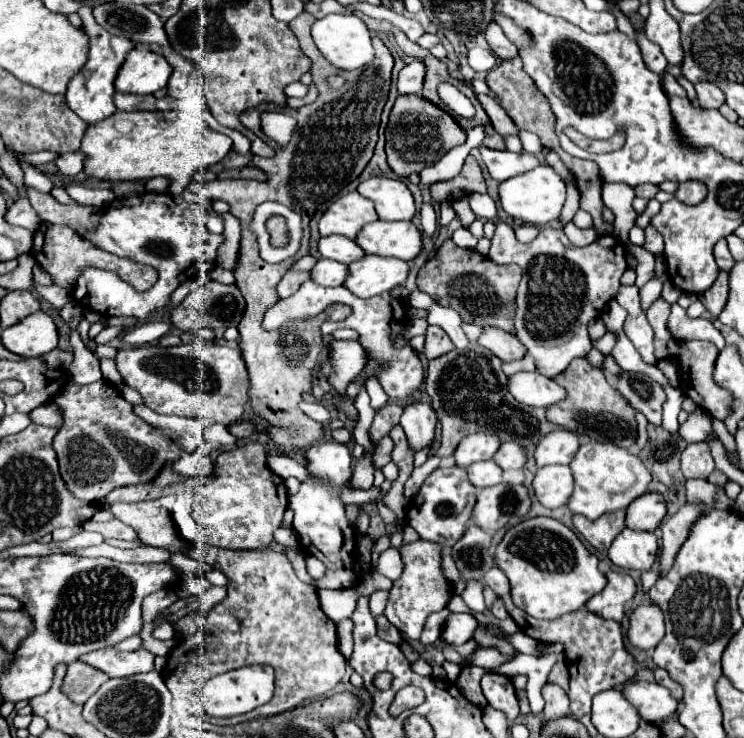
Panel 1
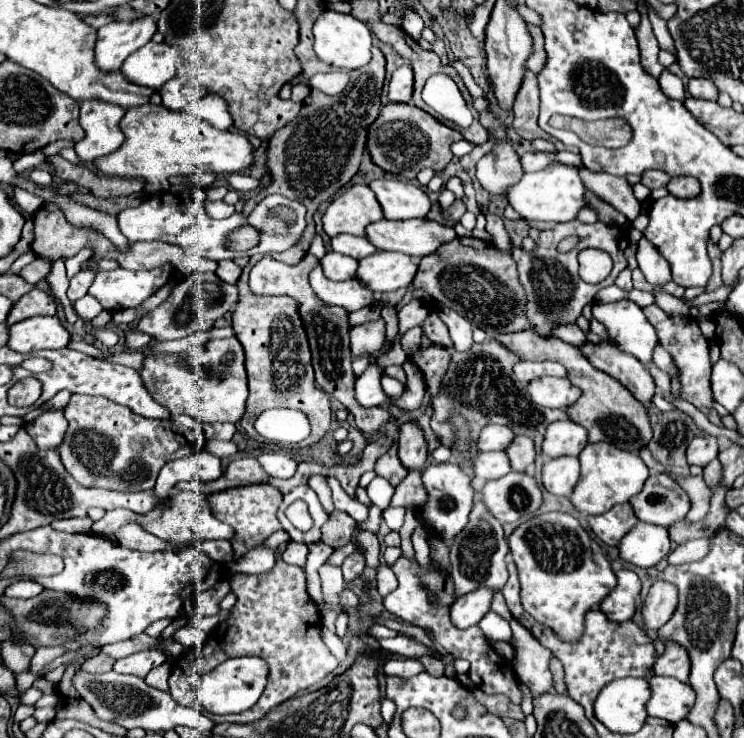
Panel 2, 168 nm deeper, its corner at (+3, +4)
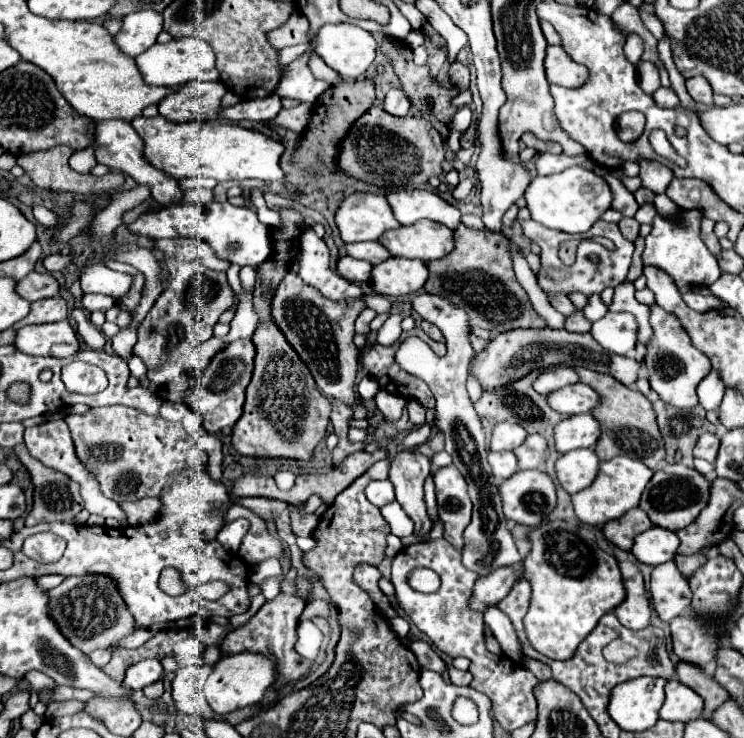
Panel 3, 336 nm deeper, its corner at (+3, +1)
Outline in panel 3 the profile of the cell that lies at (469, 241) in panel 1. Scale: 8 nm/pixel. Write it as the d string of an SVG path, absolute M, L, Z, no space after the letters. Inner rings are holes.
M417 221L409 227L397 227L385 231L379 243L393 257L421 259L423 263L441 259L453 251L453 231L435 221Z

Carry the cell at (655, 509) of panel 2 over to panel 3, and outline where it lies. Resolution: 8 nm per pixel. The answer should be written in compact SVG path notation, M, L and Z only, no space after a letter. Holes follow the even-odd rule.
M665 465L663 469L655 471L651 481L647 483L639 507L649 515L653 525L669 531L679 531L701 513L701 509L707 505L707 499L709 499L709 481L703 475L685 465Z

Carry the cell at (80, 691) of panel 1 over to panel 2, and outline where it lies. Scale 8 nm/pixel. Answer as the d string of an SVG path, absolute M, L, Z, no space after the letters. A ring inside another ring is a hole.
M99 654L99 656L83 662L83 670L87 670L87 672L109 672L113 668L113 662L115 662L113 658Z

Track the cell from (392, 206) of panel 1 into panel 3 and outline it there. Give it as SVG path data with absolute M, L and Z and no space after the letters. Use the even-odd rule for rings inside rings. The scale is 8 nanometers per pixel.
M399 189L385 195L395 219L401 225L413 225L415 221L429 219L443 223L449 229L461 225L461 213L457 207L445 203L437 193L425 189Z

